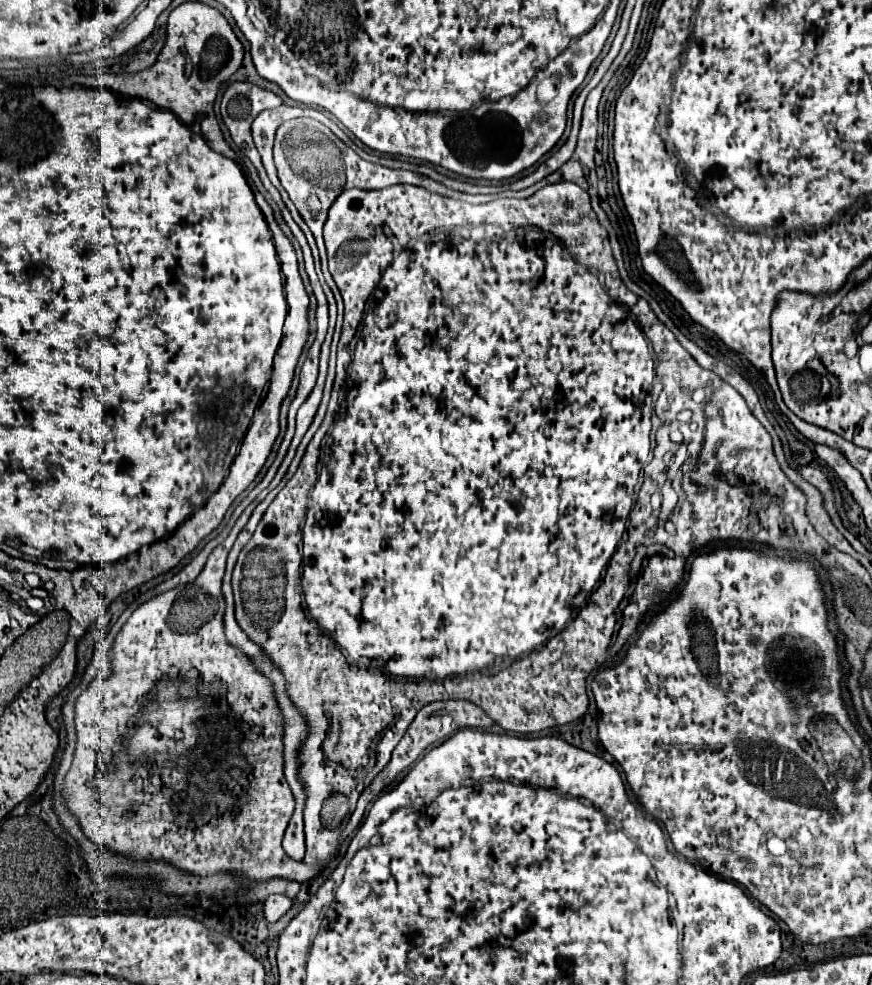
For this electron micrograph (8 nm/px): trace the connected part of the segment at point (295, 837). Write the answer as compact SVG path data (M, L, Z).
M297 802L295 814L285 830L285 838L283 838L283 850L289 858L293 860L303 860L305 856L305 838L303 838L303 808L301 802Z

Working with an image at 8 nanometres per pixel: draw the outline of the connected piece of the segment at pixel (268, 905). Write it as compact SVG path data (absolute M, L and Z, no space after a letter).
M275 894L275 896L267 898L267 900L265 900L265 908L263 908L267 924L277 922L277 920L291 908L291 904L293 904L293 900L287 898L287 896L281 896L281 894Z

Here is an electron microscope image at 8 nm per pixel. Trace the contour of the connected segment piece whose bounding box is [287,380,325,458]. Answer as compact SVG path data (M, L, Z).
M317 380L317 386L315 386L313 392L309 394L305 406L301 406L301 410L297 412L297 432L295 432L295 438L293 438L291 448L289 448L289 452L287 452L287 458L293 458L293 454L295 454L297 446L299 446L299 442L301 442L303 434L307 432L307 428L309 428L311 422L313 422L313 416L315 416L315 412L317 412L317 406L319 406L319 402L321 402L321 396L323 396L323 384L325 384L325 380Z

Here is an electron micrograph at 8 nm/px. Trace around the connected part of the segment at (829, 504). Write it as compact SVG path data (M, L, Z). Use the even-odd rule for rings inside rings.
M799 466L797 472L799 472L809 484L813 484L813 486L821 492L821 496L823 496L823 504L825 504L825 510L827 510L831 522L833 522L833 524L841 522L839 516L837 516L837 510L835 510L835 506L833 506L833 492L831 492L829 478L827 478L819 468L813 468L813 466Z

